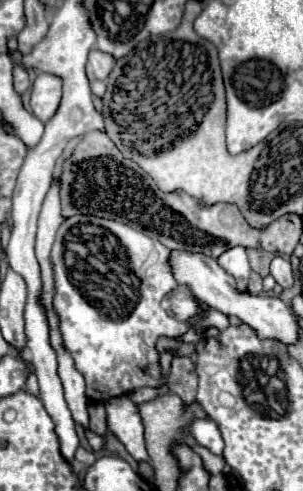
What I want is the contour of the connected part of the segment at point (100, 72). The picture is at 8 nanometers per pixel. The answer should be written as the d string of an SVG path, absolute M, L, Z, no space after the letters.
M91 50L89 52L89 60L87 60L87 78L89 82L93 80L105 80L109 76L109 72L113 70L113 58L109 54L103 54L99 50Z

